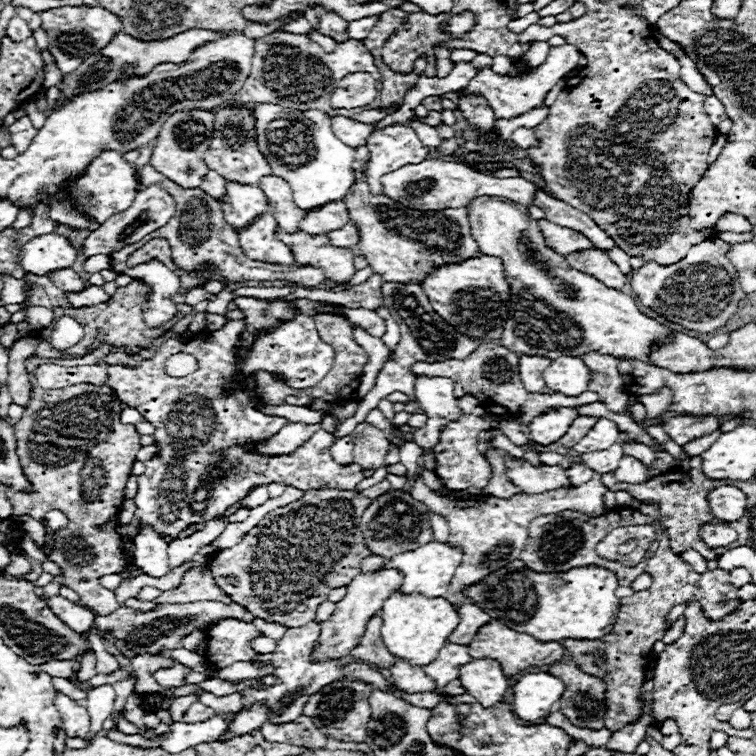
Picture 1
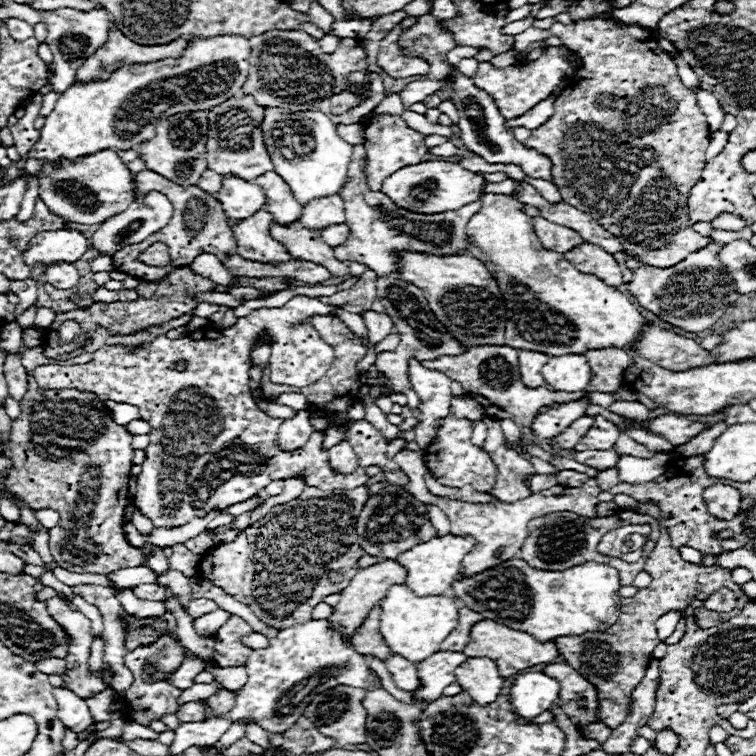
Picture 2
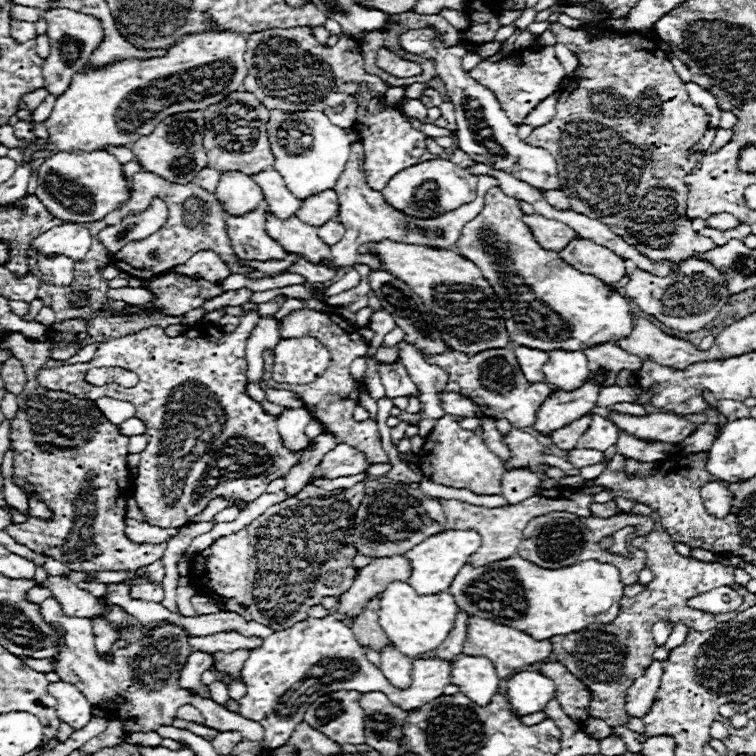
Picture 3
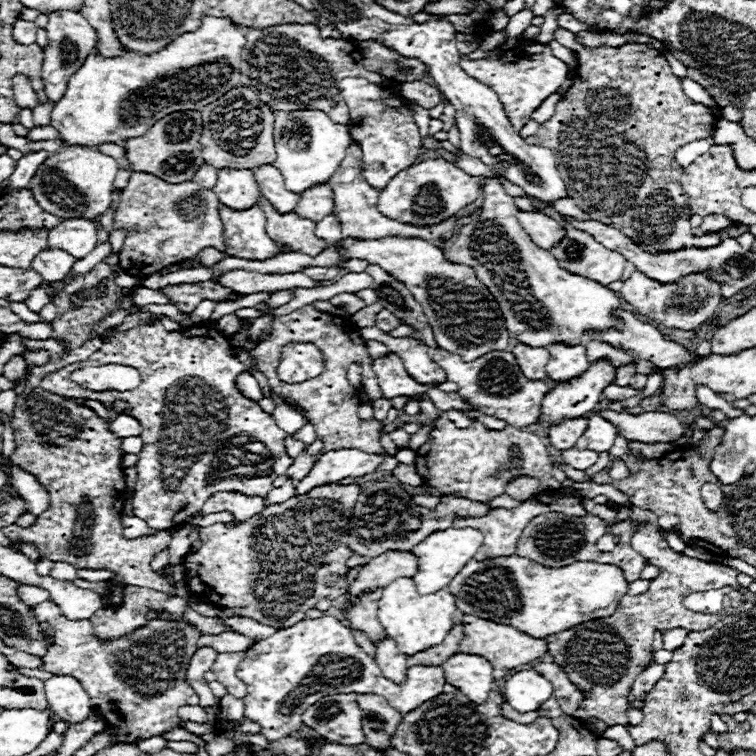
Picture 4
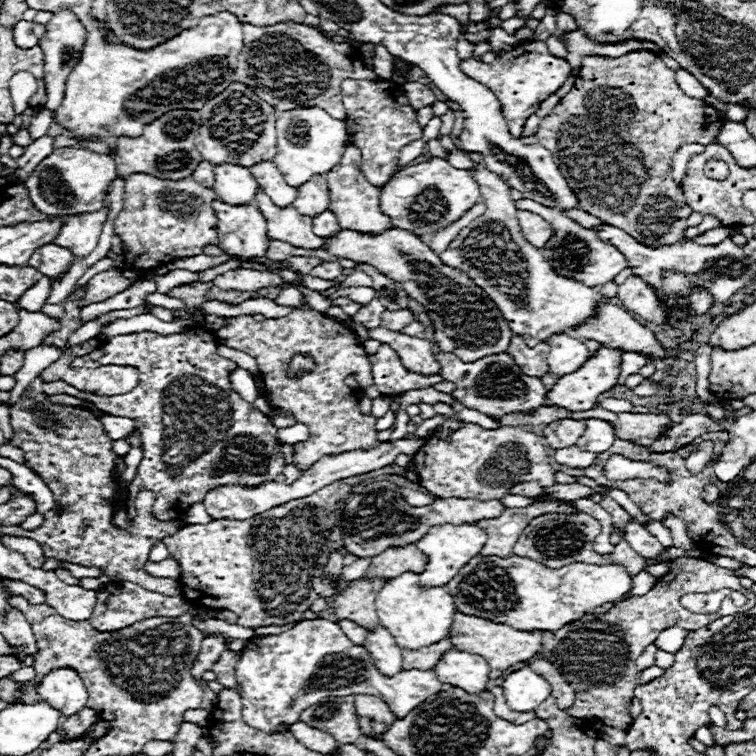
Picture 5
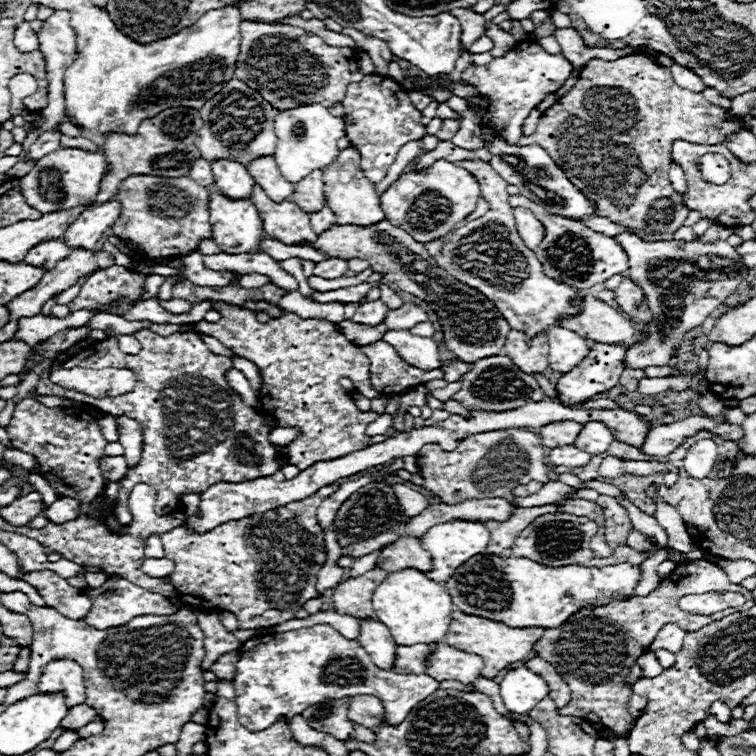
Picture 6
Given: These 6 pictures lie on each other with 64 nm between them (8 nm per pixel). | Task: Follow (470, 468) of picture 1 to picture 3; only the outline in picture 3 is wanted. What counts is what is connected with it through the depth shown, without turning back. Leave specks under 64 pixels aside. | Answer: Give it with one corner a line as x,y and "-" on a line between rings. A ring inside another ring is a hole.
442,416
434,426
434,434
428,436
418,454
422,474
432,478
436,484
450,488
470,488
474,494
500,494
500,480
506,472
506,464
485,446
482,434
482,428
473,433
460,428
454,416

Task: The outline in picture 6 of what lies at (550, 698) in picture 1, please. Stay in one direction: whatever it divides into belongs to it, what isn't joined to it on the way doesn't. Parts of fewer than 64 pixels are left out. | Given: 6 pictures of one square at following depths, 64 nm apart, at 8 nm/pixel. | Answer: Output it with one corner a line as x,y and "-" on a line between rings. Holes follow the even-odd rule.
528,668
510,670
500,682
500,694
510,712
530,712
542,698
548,696
548,684

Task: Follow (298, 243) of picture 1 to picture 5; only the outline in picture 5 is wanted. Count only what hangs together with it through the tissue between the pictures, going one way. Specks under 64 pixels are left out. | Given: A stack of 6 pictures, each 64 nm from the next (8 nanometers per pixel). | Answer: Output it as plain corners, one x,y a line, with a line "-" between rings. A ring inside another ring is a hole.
262,190
256,194
256,204
266,218
268,236
272,240
282,240
306,250
318,250
324,246
324,238
312,232
312,218
298,214
294,206
278,208

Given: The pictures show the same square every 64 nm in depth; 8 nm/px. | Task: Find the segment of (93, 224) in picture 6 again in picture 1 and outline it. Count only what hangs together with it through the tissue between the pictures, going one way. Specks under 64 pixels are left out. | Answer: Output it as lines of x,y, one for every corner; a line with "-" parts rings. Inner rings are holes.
44,234
38,238
32,238
18,256
18,264
28,272
36,276
48,276
60,268
72,266
76,260
78,250
68,244
64,236
56,234

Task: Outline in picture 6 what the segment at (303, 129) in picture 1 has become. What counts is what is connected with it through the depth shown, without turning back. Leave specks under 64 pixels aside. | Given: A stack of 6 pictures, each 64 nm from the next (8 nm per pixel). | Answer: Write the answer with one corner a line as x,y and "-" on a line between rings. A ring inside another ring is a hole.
308,104
308,106
298,106
292,110
282,110
276,116
274,130
278,136
274,160
278,162
282,176
292,184
306,178
306,174
310,174
310,170
324,170
326,166
330,166
334,162
334,158
340,154
338,140
346,134
344,120
334,118
320,104

